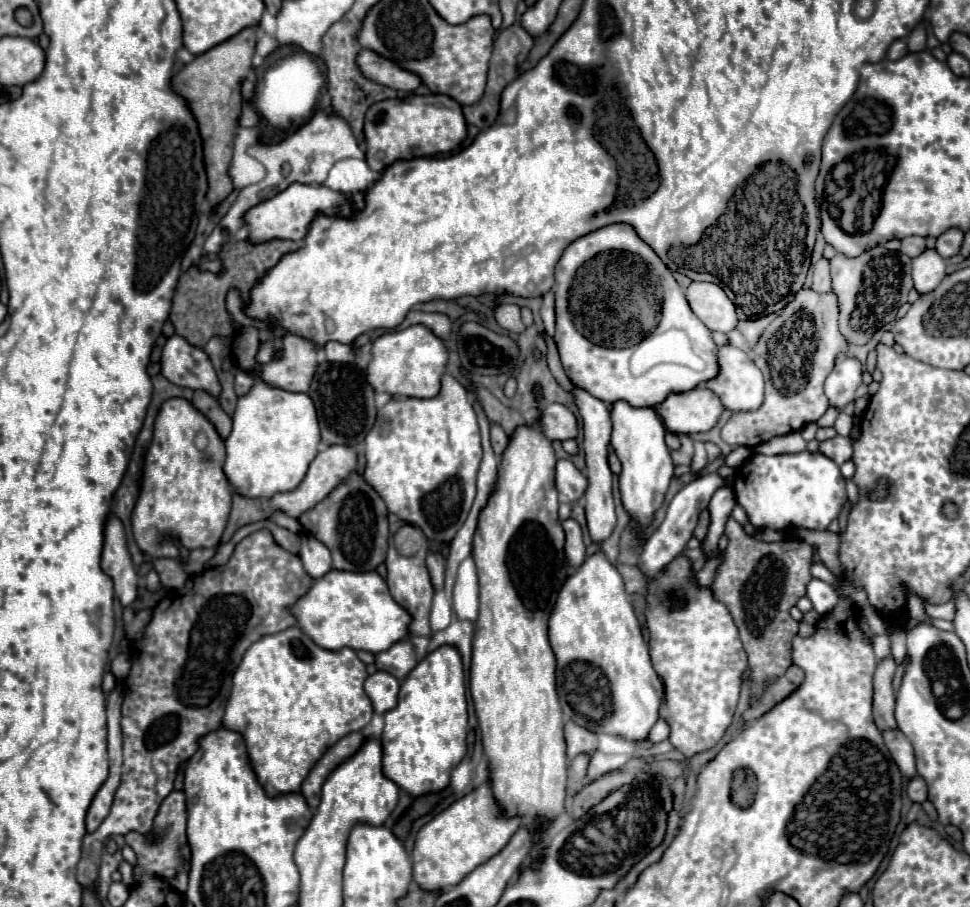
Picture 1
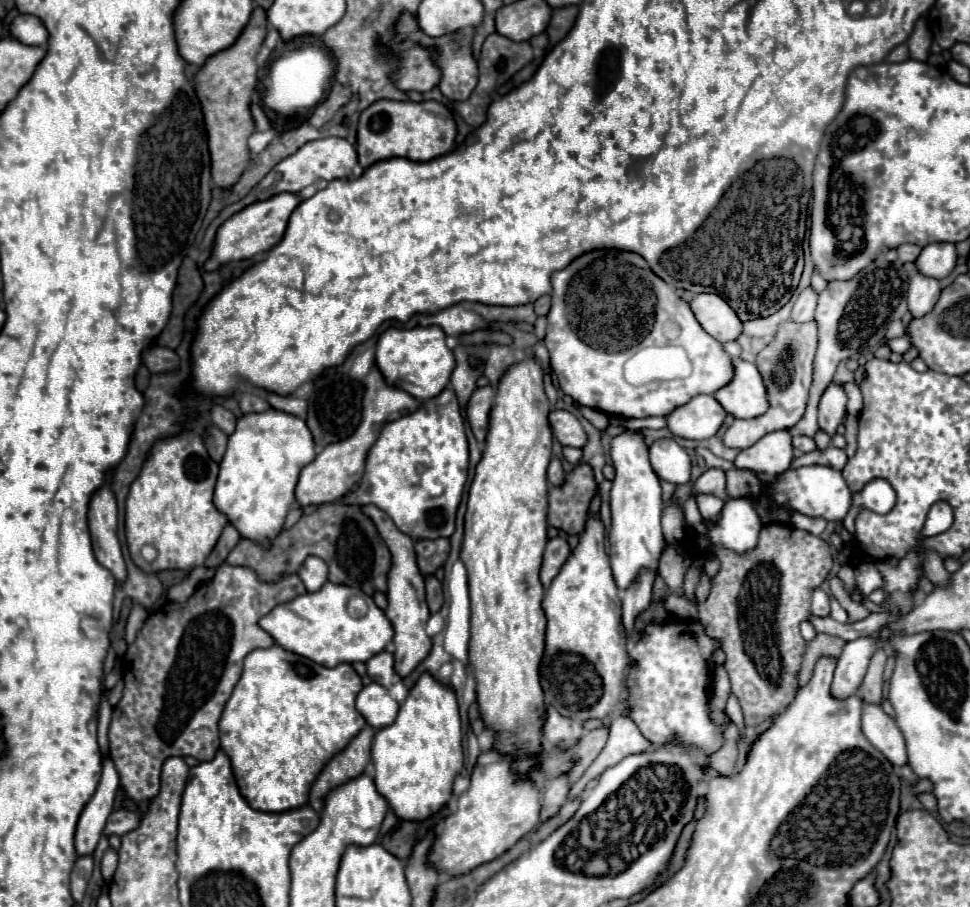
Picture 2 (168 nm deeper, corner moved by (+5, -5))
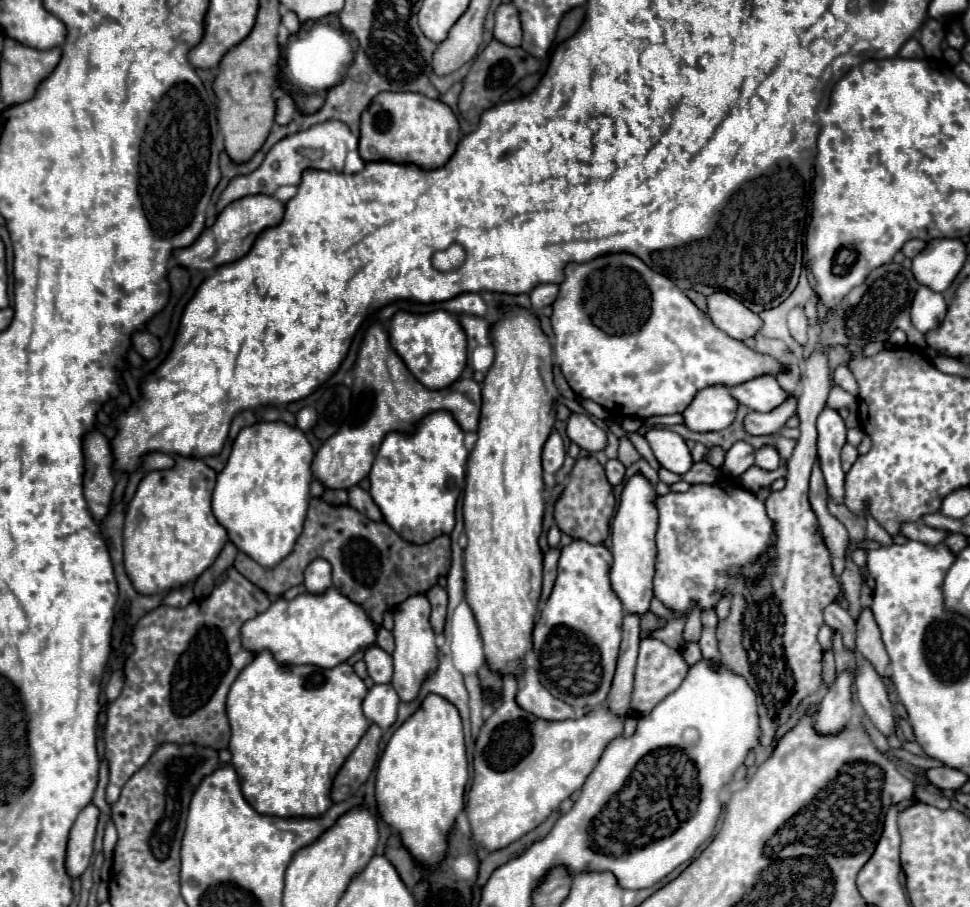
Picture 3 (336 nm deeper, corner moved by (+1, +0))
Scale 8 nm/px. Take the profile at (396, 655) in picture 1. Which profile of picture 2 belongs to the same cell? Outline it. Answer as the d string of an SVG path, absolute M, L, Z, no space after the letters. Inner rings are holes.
M382 651L382 653L374 655L372 659L368 659L366 661L366 669L368 669L370 679L374 683L384 685L384 687L390 687L390 685L400 681L400 677L394 671L394 657L388 651Z

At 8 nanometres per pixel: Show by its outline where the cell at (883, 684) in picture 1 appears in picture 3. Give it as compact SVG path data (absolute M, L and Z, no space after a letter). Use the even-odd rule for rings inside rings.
M862 610L860 618L856 620L856 652L860 652L880 674L880 678L886 676L886 668L890 664L890 658L886 654L884 642L880 638L880 628L874 622L874 616L870 610Z

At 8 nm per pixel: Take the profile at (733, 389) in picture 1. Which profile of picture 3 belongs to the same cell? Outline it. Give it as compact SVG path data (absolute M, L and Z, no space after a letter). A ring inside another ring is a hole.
M768 374L730 388L730 394L738 400L738 404L744 404L756 412L770 412L786 400L786 392L778 386L776 378Z

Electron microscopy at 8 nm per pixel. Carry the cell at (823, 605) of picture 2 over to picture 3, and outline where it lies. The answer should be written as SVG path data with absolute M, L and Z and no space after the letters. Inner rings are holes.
M832 602L832 604L828 604L828 608L824 608L824 622L826 622L830 628L838 630L838 632L844 636L846 648L854 650L856 622L852 620L852 616L850 616L844 608L840 608L840 604Z

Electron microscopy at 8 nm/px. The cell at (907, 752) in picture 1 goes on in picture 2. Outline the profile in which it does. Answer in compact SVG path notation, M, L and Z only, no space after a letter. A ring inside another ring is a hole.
M862 703L862 731L866 739L896 767L906 765L906 743L896 721L884 713L882 705Z

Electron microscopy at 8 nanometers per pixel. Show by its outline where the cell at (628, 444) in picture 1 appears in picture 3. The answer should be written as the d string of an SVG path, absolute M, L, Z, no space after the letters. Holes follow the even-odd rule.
M640 472L632 474L624 482L618 512L612 522L614 564L610 570L610 582L614 592L622 600L624 610L632 614L648 612L650 600L652 600L652 578L654 578L654 562L656 562L656 528L658 528L656 498L658 494L654 490L654 484Z

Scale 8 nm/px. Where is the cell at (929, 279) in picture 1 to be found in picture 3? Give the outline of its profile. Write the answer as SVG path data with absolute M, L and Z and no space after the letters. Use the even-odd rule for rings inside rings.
M920 286L916 290L916 296L912 300L912 308L910 308L910 314L912 314L912 324L924 334L932 328L936 328L944 314L946 314L946 302L944 302L944 296L940 292L934 292L930 290L928 286Z

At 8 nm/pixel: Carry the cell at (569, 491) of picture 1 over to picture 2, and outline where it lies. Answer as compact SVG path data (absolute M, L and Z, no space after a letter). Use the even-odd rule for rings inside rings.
M552 457L550 465L548 465L548 483L550 483L550 485L560 485L562 481L564 481L562 465L560 465L558 457Z

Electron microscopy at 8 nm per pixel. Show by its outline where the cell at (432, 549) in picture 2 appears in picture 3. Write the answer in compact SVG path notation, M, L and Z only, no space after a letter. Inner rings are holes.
M312 498L304 520L304 530L298 536L294 550L280 564L274 568L264 568L244 552L238 552L234 568L264 592L280 596L288 588L302 582L304 568L316 558L330 562L336 590L360 604L376 624L382 624L384 610L392 610L408 596L432 588L440 576L448 574L452 562L450 536L446 534L430 540L428 544L408 544L402 536L392 532L386 522L372 522L352 506L330 506L320 498Z

